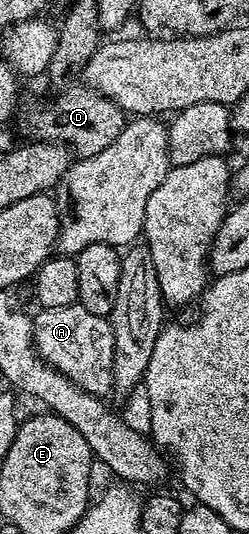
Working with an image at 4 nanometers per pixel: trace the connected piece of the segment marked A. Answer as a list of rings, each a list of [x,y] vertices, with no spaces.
[[[79,303],[59,308],[44,308],[37,314],[39,316],[33,317],[34,346],[42,359],[88,394],[109,397],[114,387],[112,378],[114,339],[109,319],[100,314],[91,314]]]

